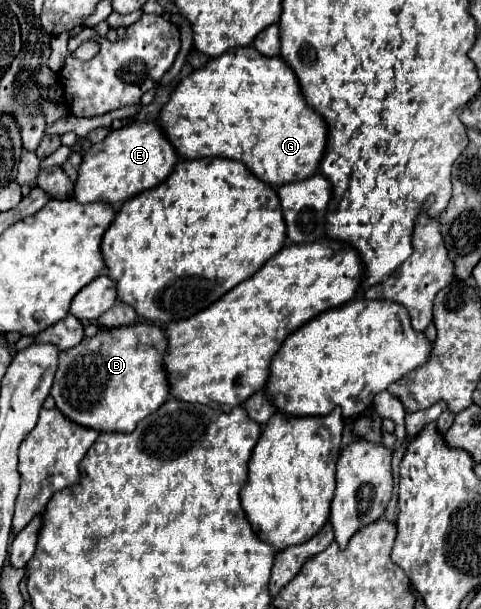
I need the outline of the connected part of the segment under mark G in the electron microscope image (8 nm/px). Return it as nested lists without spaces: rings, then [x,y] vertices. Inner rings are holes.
[[[251,45],[229,49],[211,59],[203,69],[185,77],[161,111],[161,127],[183,159],[223,157],[241,161],[251,173],[261,181],[269,181],[273,187],[313,177],[319,171],[327,147],[327,125],[323,117],[307,105],[295,71],[289,69],[279,55],[265,57]]]

